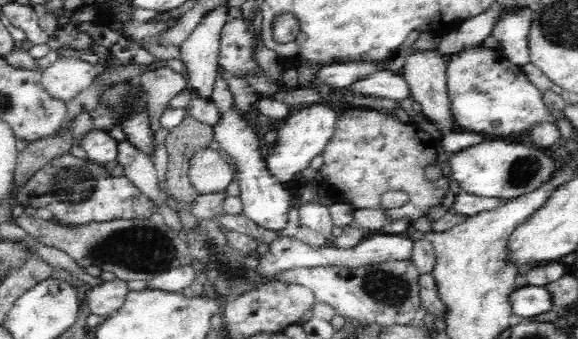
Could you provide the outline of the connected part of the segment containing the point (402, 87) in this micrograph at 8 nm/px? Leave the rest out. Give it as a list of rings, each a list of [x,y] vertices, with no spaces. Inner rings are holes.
[[[387,70],[371,73],[358,80],[356,84],[352,84],[347,90],[360,96],[373,95],[394,101],[404,101],[411,95],[410,86],[403,76]]]

